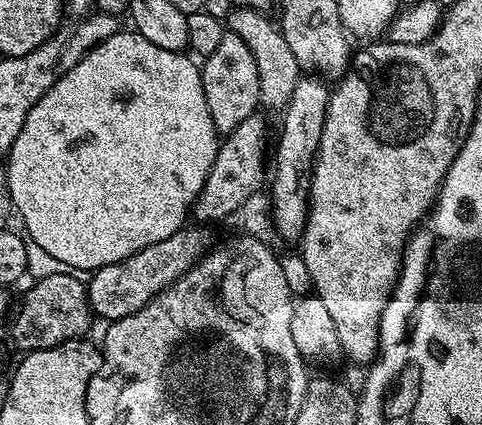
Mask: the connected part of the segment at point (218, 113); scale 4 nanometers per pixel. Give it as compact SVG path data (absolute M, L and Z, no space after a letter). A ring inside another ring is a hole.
M225 31L222 42L215 47L214 52L203 57L200 77L202 90L206 94L206 106L210 109L210 118L217 133L230 133L242 126L246 118L257 115L261 107L258 66L250 54L250 48L246 42L242 42L242 38L238 38L238 34Z

